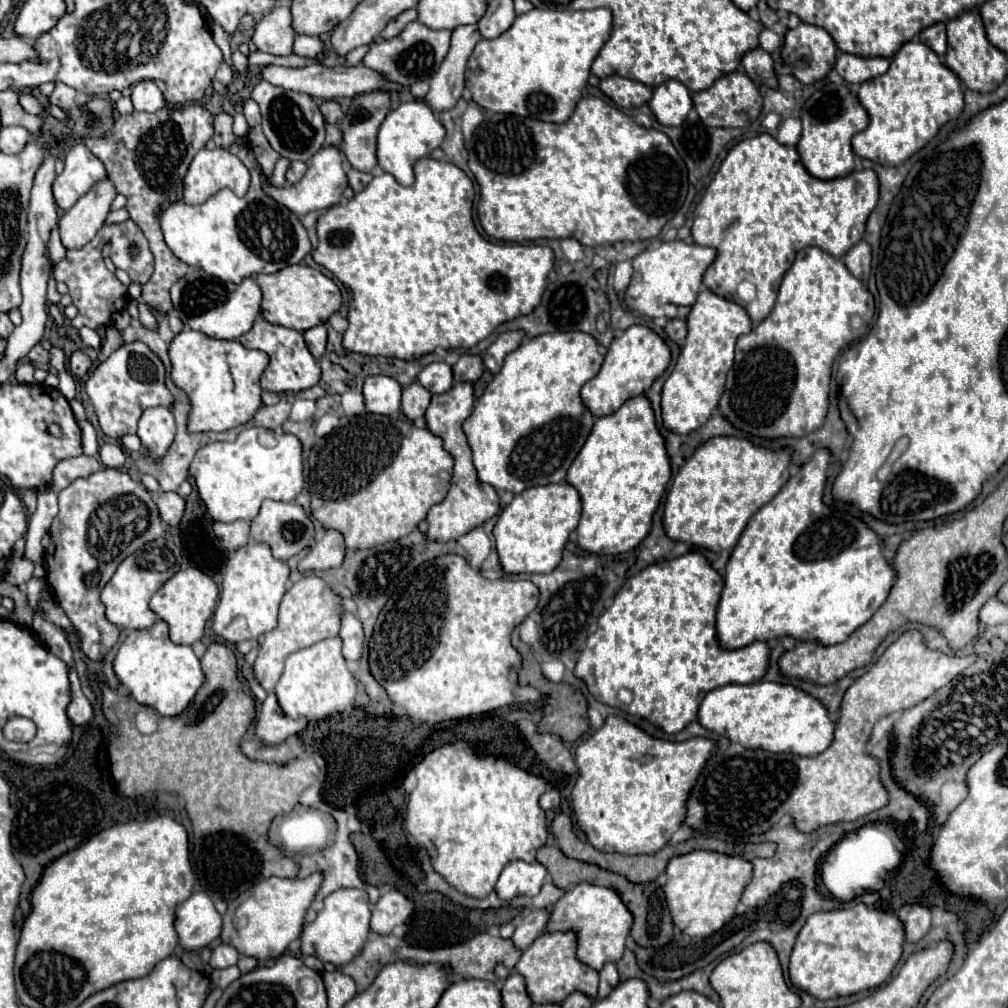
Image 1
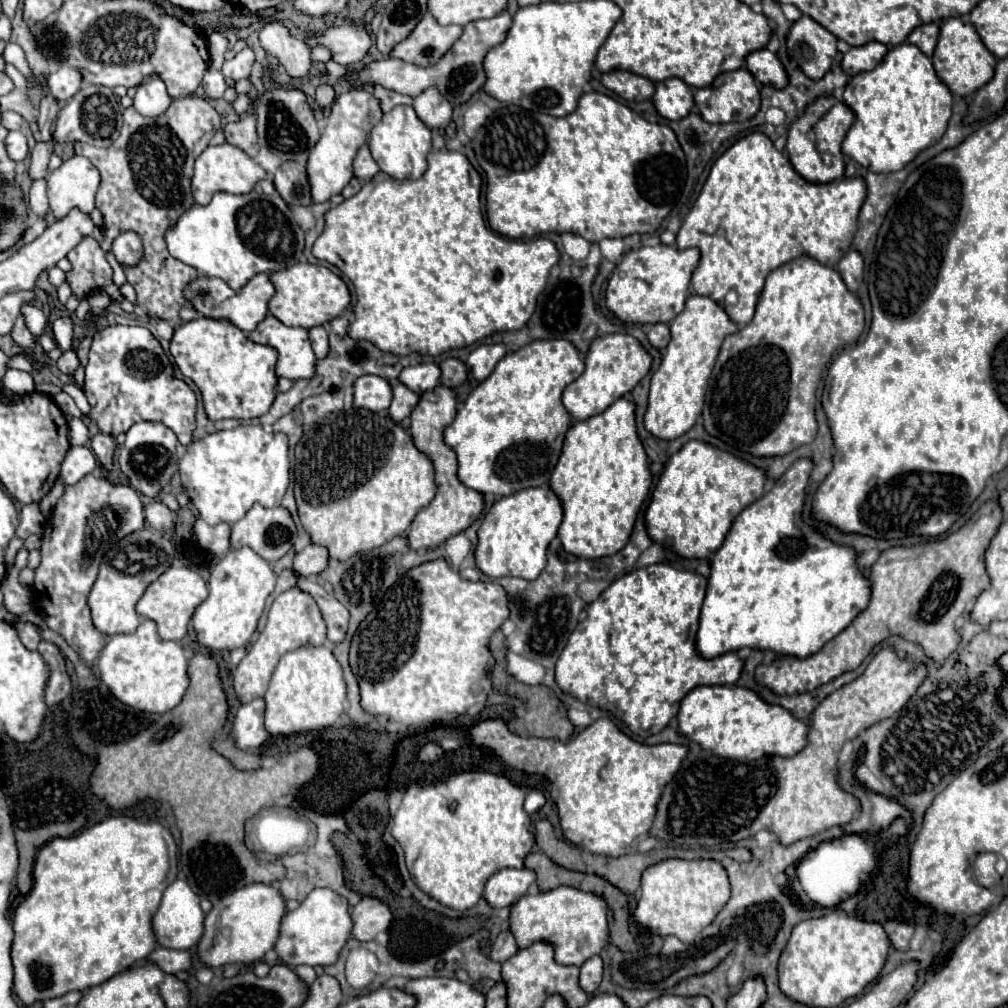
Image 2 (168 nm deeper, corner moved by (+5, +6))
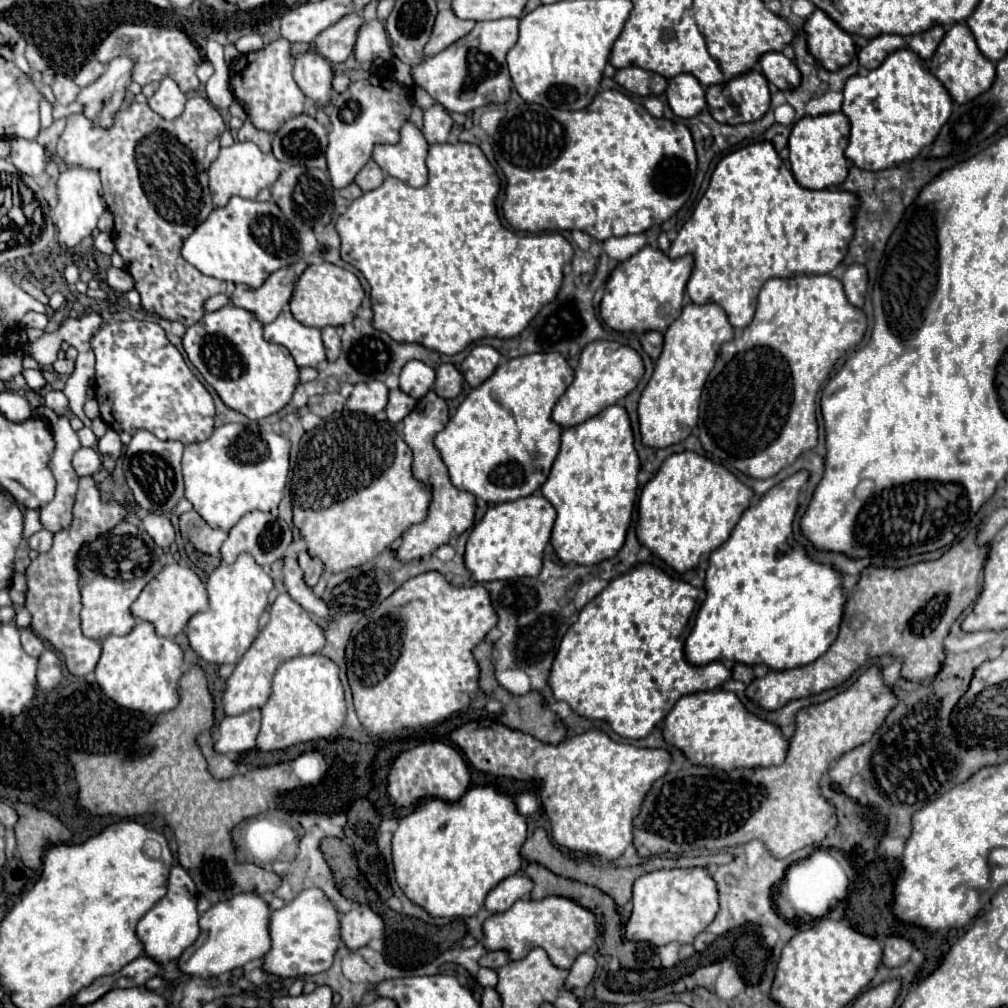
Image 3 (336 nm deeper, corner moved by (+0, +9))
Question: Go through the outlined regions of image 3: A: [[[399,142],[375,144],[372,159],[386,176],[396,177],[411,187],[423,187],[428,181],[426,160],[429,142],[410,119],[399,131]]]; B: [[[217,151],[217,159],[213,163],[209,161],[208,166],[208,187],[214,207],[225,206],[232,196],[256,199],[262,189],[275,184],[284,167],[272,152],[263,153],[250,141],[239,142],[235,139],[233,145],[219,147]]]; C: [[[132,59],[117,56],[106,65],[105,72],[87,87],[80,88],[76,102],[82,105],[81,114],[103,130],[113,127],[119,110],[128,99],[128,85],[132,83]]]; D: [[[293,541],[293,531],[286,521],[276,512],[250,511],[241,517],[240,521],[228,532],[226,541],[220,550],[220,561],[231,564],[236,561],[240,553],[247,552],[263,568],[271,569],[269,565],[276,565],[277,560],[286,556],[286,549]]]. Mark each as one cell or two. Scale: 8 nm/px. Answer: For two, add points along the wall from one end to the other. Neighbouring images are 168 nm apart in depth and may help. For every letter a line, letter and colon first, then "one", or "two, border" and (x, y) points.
A: one
B: one
C: one
D: one

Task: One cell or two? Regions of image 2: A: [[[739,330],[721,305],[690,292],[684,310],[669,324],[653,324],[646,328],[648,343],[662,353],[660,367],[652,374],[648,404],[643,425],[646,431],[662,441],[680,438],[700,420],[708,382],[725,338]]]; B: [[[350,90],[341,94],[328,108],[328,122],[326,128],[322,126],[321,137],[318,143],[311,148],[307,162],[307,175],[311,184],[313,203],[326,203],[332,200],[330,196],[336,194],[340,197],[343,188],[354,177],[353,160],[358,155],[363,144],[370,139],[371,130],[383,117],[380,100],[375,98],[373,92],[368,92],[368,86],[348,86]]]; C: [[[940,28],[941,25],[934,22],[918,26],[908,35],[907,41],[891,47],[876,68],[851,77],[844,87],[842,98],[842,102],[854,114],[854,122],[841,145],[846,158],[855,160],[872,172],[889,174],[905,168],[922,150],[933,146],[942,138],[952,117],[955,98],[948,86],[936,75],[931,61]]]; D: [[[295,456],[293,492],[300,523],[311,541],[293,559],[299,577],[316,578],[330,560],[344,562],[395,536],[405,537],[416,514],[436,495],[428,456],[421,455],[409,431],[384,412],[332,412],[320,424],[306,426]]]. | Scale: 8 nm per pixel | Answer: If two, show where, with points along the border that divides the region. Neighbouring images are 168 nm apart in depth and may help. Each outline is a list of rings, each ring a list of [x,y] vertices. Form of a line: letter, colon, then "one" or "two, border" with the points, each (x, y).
A: two, border (669, 324), (669, 341), (662, 354)
B: one
C: two, border (907, 41), (913, 43), (930, 58)
D: two, border (311, 543), (323, 545), (327, 549), (330, 559)

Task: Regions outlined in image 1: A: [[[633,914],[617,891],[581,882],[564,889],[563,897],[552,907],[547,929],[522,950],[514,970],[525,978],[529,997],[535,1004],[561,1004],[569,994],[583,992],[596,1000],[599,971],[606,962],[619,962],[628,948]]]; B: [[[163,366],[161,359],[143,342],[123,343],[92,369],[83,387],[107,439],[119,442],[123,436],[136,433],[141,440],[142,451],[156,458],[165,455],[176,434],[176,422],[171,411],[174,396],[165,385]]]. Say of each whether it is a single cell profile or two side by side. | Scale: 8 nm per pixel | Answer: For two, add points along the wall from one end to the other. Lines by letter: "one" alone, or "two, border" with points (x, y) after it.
A: two, border (546, 931), (571, 928), (576, 934), (576, 955), (584, 963), (598, 971)
B: two, border (170, 408), (167, 405), (161, 404), (148, 407), (139, 416), (136, 433)

